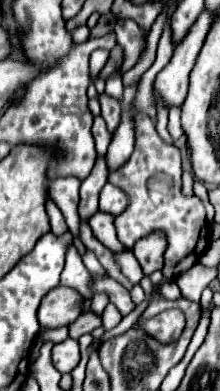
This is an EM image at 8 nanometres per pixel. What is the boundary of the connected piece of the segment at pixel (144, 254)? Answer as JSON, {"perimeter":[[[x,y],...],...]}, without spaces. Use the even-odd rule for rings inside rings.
{"perimeter":[[[154,230],[154,234],[140,238],[132,248],[132,254],[140,262],[144,274],[152,274],[154,270],[162,270],[164,252],[166,252],[166,238],[162,238],[162,234],[158,234],[156,230]]]}

